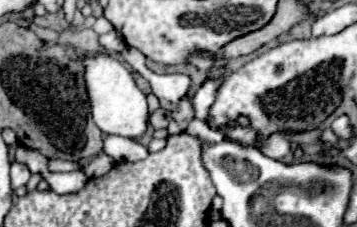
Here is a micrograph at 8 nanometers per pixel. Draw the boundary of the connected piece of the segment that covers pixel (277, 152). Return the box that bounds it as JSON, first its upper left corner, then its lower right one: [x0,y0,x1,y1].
[261,135,289,159]

